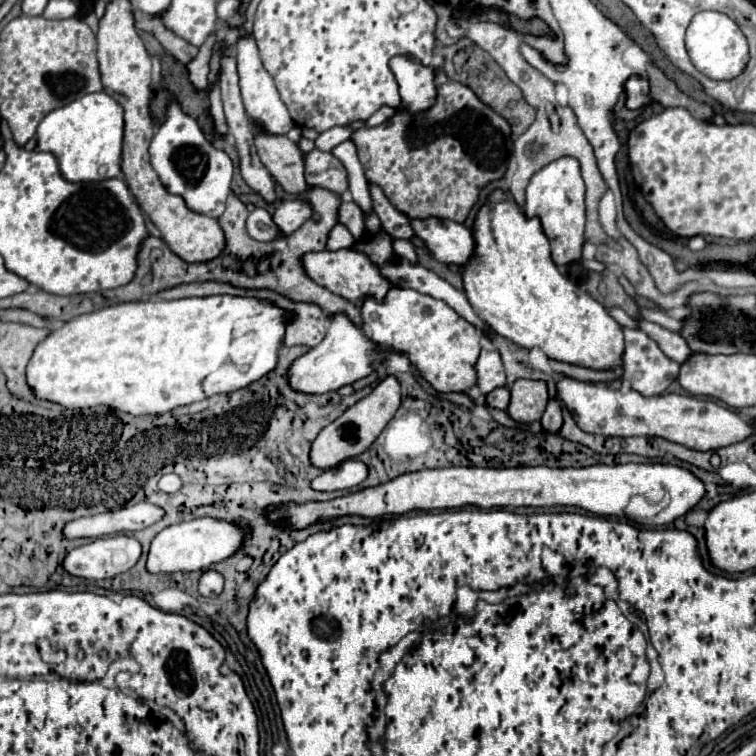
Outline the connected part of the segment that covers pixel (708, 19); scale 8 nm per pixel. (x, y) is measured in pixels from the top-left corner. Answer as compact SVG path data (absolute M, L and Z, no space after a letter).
M709 10L699 12L687 28L685 44L687 44L687 52L689 52L695 68L713 80L735 78L737 74L743 72L743 68L749 60L745 36L741 34L739 26L729 16L725 16L721 12L709 12Z

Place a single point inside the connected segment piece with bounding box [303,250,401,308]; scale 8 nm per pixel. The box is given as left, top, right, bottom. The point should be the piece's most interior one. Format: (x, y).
(347, 273)

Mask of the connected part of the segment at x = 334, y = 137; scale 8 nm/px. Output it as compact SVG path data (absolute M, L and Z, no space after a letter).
M363 120L347 124L347 126L333 126L333 128L329 128L329 130L325 130L325 132L319 134L319 138L315 140L315 146L319 150L323 150L323 152L331 152L335 146L339 146L345 140L349 140L351 134L355 130L359 130L359 128L363 128L363 126L365 126Z

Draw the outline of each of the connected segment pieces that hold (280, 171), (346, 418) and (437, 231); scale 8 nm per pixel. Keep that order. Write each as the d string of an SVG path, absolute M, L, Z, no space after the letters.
M255 128L255 146L261 162L289 194L303 194L311 186L305 180L305 158L287 136L273 136Z
M395 376L383 378L373 388L373 392L369 396L365 396L357 404L349 406L337 420L333 420L329 426L325 426L317 434L317 438L311 444L311 452L309 452L311 466L315 466L319 470L329 470L343 460L349 460L349 458L363 454L377 440L377 436L383 432L387 422L395 416L399 404L401 404L401 388L399 388L397 378Z
M411 220L415 234L427 244L433 258L443 264L465 266L475 256L475 238L469 228L451 220Z

